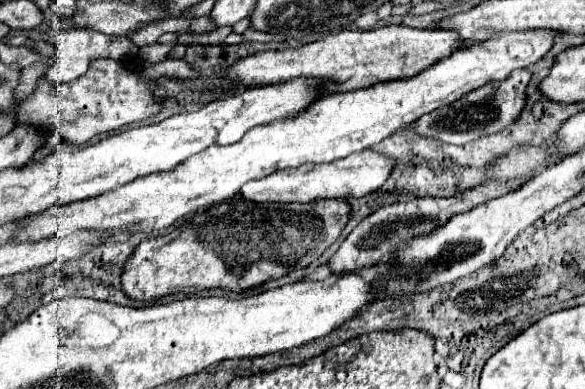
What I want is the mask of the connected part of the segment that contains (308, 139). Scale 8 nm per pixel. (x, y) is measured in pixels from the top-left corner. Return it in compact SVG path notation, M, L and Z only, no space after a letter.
M540 29L510 31L510 33L500 31L500 33L494 33L492 39L484 41L484 43L454 51L450 57L438 61L434 67L422 71L416 77L392 81L392 83L378 83L378 87L370 87L370 89L326 95L326 97L318 99L302 115L298 115L294 119L286 119L286 121L274 121L264 127L254 127L234 145L208 147L206 151L186 159L186 163L180 163L178 167L174 167L174 171L160 171L158 175L146 175L146 179L136 179L134 183L128 183L126 187L118 187L118 191L108 191L106 195L90 197L90 199L68 203L68 205L54 205L54 207L42 211L40 215L34 215L26 223L26 227L22 231L18 231L16 241L28 241L28 239L38 241L38 239L46 239L46 237L66 237L66 235L74 233L76 229L84 229L84 227L102 229L108 235L114 235L118 231L134 233L134 231L156 231L156 229L168 227L170 223L184 217L186 213L194 213L212 203L222 203L222 201L232 199L242 189L244 183L258 179L258 177L266 177L266 175L274 173L276 169L298 167L304 163L326 163L326 161L342 159L342 157L362 151L362 149L370 149L376 143L380 143L382 139L386 139L388 135L404 129L408 123L416 121L424 113L430 113L442 105L454 103L456 99L464 97L472 89L478 89L490 81L504 79L514 69L524 69L524 67L536 63L554 45L558 35L560 35L558 31L540 31Z

